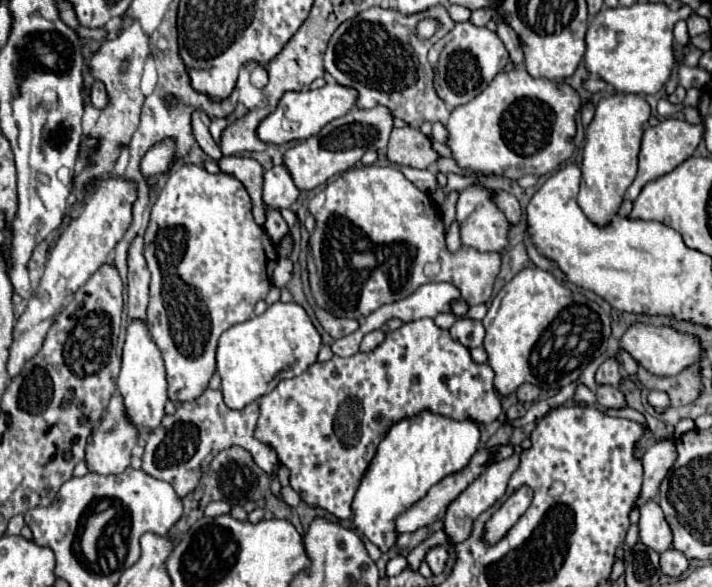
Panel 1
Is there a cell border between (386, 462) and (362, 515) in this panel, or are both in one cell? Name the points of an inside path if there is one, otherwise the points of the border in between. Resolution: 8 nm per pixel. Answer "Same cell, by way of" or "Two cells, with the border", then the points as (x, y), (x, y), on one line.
Same cell, by way of (376, 483)

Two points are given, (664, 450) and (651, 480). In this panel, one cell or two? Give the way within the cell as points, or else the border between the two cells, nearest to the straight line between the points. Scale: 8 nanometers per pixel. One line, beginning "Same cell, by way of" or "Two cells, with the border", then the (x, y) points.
Same cell, by way of (656, 462)

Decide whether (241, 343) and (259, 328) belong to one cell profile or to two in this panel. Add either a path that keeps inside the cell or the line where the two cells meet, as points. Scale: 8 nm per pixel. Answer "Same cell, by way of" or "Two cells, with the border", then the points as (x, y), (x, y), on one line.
Same cell, by way of (249, 333)

